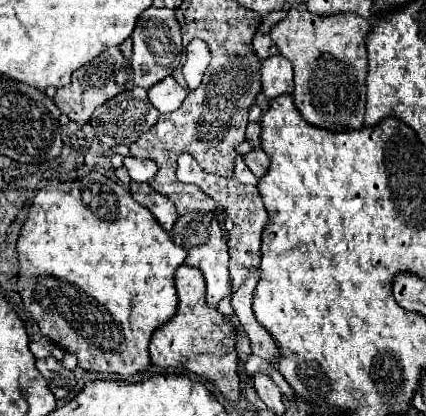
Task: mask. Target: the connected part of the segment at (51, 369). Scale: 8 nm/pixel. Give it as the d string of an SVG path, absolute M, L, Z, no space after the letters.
M46 357L46 359L36 359L36 369L44 375L44 379L48 381L50 391L54 393L56 399L64 399L72 393L72 389L76 387L76 377L72 371L68 371L62 361L54 359L54 357Z

